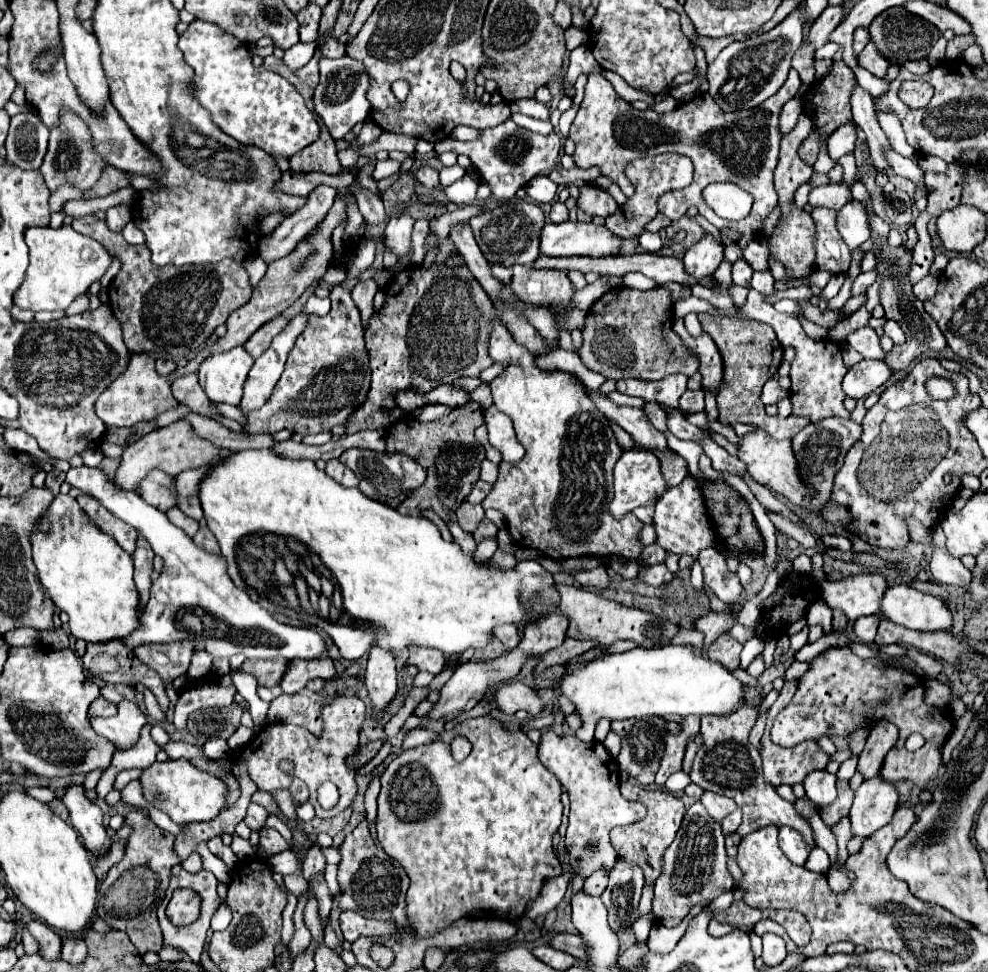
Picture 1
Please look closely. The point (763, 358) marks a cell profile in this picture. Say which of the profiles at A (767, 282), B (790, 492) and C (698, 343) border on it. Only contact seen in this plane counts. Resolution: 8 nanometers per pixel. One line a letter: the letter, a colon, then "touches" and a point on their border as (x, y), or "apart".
A: apart
B: touches (770, 434)
C: touches (720, 356)

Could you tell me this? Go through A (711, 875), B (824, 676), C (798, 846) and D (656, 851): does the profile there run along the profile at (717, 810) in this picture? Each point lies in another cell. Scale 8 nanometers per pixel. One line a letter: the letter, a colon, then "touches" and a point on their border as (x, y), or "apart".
A: touches (708, 813)
B: apart
C: apart
D: apart

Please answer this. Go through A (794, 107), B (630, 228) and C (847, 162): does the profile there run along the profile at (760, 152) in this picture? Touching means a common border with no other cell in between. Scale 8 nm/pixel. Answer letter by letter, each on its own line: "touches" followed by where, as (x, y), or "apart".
A: touches (779, 116)
B: touches (667, 190)
C: apart

